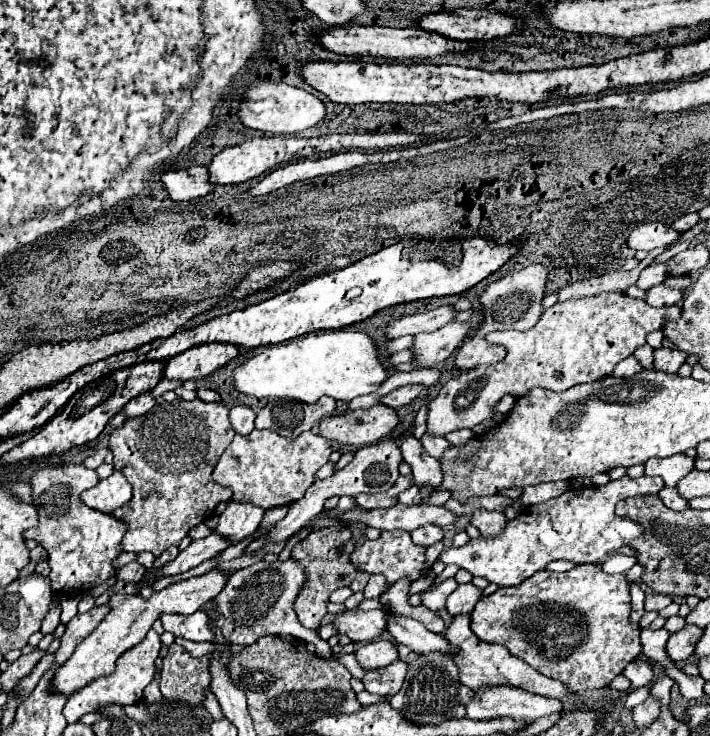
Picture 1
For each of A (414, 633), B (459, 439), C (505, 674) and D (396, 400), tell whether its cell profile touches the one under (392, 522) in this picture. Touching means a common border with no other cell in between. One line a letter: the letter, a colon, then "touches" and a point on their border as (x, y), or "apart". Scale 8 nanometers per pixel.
A: apart
B: apart
C: apart
D: apart

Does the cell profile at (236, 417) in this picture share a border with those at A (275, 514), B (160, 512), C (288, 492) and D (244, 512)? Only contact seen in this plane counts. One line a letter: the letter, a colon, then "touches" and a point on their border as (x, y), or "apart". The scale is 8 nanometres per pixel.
A: apart
B: touches (230, 422)
C: touches (245, 434)
D: apart

